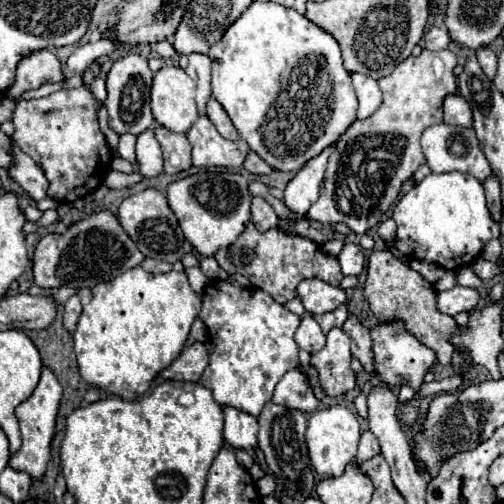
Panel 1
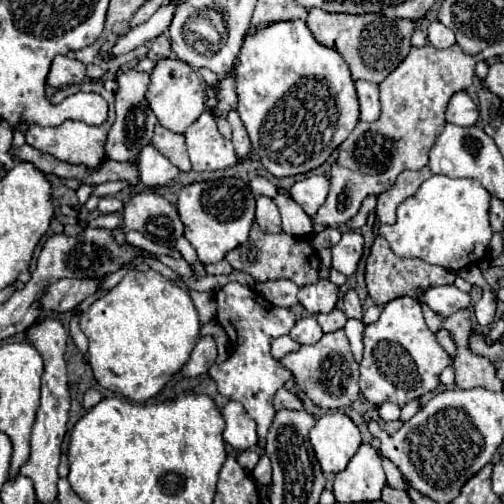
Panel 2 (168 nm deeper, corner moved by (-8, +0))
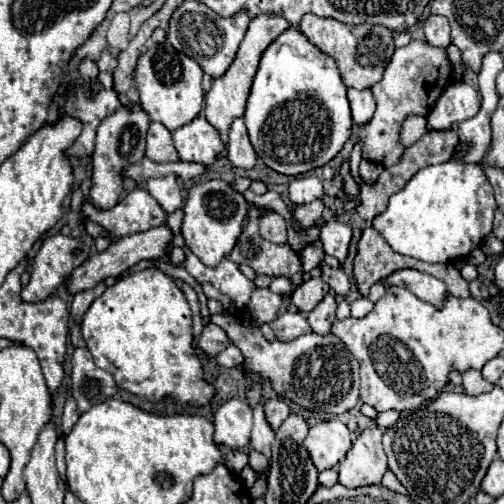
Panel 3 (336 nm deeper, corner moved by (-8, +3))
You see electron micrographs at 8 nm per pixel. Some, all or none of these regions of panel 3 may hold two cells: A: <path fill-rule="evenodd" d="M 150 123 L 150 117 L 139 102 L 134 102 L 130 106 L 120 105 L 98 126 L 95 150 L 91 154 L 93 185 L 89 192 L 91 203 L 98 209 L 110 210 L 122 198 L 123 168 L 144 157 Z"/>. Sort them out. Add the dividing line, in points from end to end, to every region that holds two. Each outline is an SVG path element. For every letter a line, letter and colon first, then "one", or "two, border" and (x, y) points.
A: one

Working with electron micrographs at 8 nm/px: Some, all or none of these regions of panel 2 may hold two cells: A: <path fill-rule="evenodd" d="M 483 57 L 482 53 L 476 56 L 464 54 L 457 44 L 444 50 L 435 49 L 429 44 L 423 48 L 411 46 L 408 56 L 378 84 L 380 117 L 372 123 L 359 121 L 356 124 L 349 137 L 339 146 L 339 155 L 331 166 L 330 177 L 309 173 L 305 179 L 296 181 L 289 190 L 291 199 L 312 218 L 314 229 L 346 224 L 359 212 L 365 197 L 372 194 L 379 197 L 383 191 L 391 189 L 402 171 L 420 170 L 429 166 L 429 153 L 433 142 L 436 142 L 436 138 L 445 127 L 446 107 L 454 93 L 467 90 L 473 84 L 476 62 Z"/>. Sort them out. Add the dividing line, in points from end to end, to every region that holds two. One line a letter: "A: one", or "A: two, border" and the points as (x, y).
A: two, border (329, 178), (328, 192), (322, 204), (310, 217)

